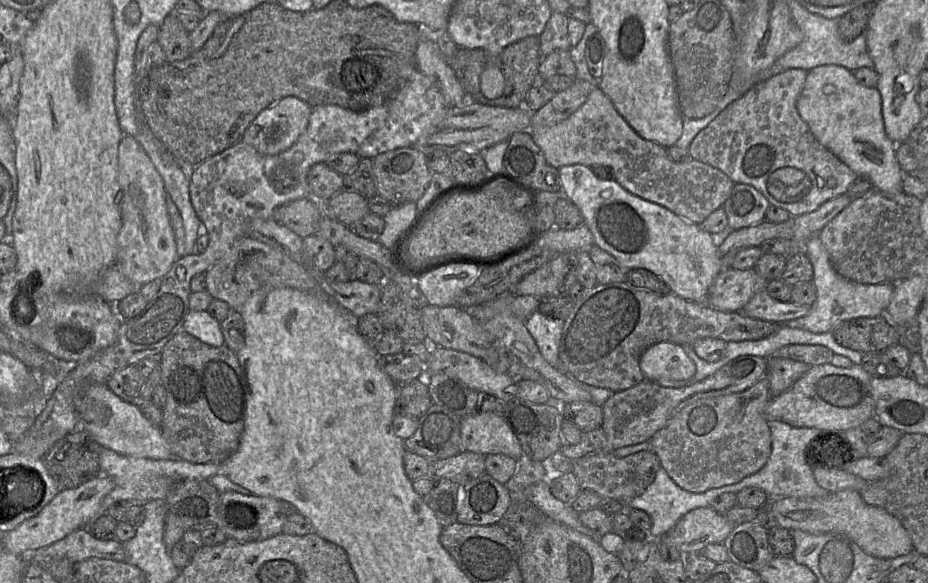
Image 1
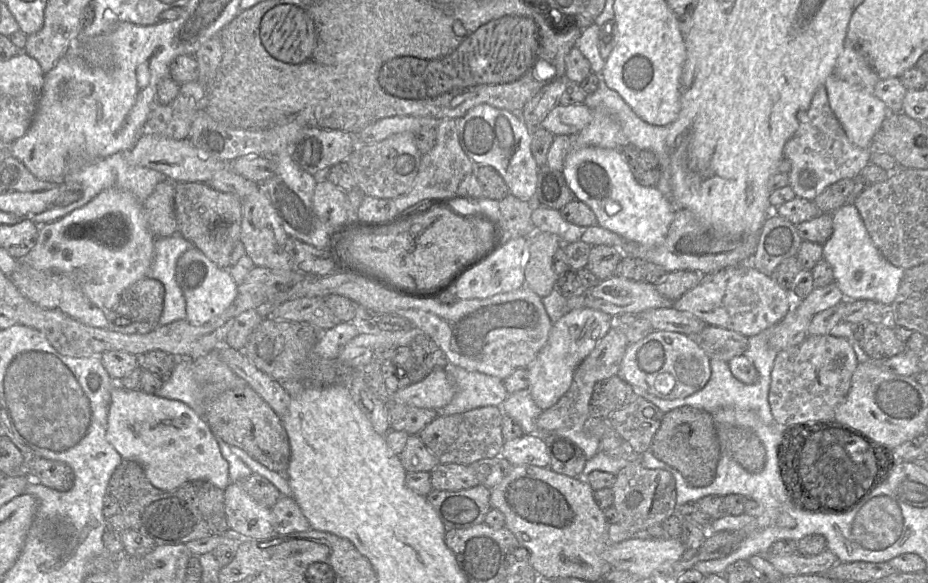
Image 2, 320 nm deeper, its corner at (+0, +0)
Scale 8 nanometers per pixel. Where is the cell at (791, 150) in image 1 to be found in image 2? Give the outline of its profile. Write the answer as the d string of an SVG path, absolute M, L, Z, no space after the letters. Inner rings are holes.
M824 86L816 90L809 108L799 112L798 119L798 129L783 148L783 159L791 164L789 186L796 196L812 201L829 185L842 179L854 179L871 163L870 149L854 145L847 137L829 105Z

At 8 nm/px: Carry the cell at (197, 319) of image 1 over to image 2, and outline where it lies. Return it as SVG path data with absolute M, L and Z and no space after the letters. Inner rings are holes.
M194 246L178 258L176 280L186 300L185 321L193 326L203 325L222 314L238 295L238 285L228 269L218 267Z

